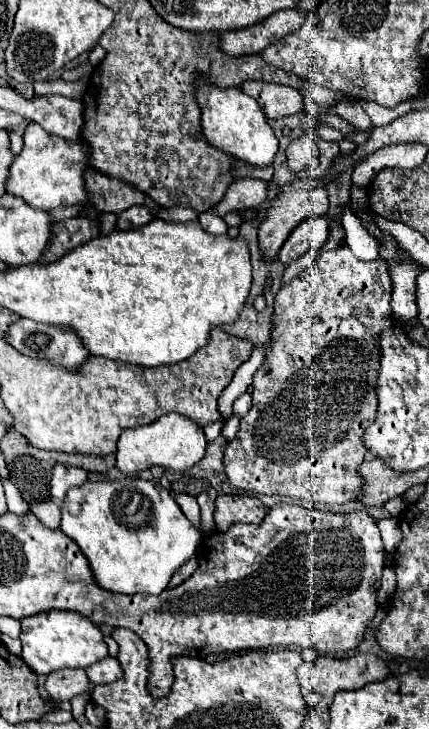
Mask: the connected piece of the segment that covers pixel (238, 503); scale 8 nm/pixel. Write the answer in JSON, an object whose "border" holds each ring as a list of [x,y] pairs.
{"border":[[[217,496],[215,500],[215,524],[219,532],[225,532],[233,522],[259,524],[265,514],[263,502],[253,496]]]}

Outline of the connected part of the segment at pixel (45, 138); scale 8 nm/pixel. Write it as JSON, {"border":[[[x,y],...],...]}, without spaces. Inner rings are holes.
{"border":[[[31,122],[25,128],[25,146],[19,156],[15,156],[9,168],[9,182],[5,182],[5,192],[23,198],[31,208],[53,210],[57,206],[89,204],[89,196],[83,186],[83,172],[89,168],[89,150],[83,142],[71,142],[45,132],[39,124]]]}

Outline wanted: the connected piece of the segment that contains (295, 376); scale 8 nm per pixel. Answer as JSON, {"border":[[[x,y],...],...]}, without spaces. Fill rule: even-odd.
{"border":[[[341,244],[339,248],[321,254],[319,260],[311,268],[303,270],[303,278],[295,276],[289,284],[285,284],[279,290],[277,300],[275,300],[275,316],[273,316],[275,328],[271,332],[273,344],[271,344],[271,350],[267,352],[263,366],[253,374],[253,394],[251,394],[253,406],[245,416],[241,416],[237,438],[233,438],[225,448],[225,470],[233,486],[241,490],[257,492],[257,494],[279,494],[279,496],[289,496],[301,502],[315,502],[315,504],[343,504],[343,502],[355,500],[361,494],[361,478],[357,476],[357,466],[363,462],[367,454],[367,448],[363,446],[361,436],[365,434],[367,426],[375,420],[375,414],[377,414],[375,386],[377,386],[377,372],[379,372],[379,360],[381,360],[379,334],[381,330],[393,324],[391,306],[389,306],[391,290],[393,290],[393,284],[391,284],[385,262],[381,262],[379,258],[369,260],[369,262],[357,260],[347,244]]]}

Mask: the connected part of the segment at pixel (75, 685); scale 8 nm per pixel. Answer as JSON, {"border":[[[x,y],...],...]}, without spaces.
{"border":[[[55,670],[45,680],[45,690],[53,700],[71,700],[75,694],[91,690],[85,670]]]}

